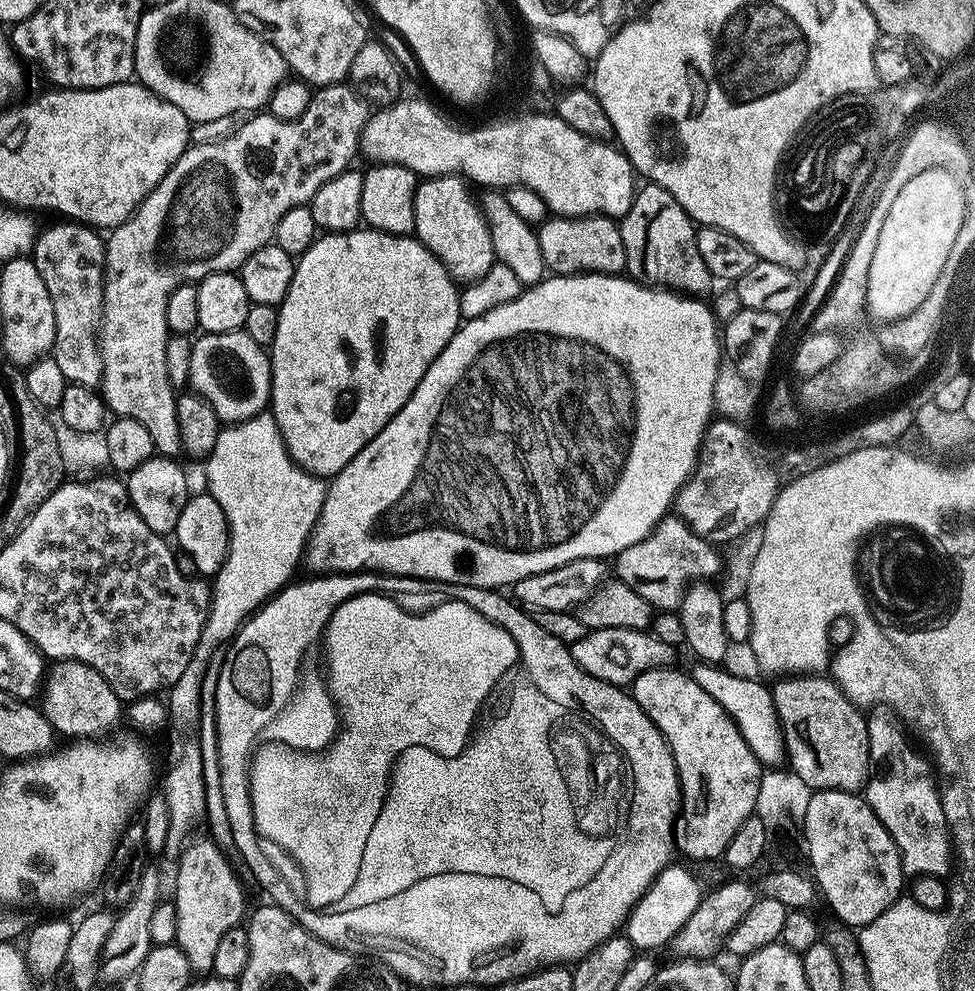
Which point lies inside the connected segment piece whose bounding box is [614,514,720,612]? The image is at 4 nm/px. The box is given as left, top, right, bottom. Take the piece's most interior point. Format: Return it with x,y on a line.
663,567

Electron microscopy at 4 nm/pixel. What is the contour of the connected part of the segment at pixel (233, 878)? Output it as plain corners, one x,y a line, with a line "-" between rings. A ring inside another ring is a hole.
193,839
181,851
178,857
180,865
176,868
174,903
178,914
178,930
175,944
190,958
193,973
196,974
212,972
214,950
218,950
224,934
245,923
244,911
248,908
244,884
240,881
239,874
232,869
232,864
224,853
227,851
215,839
207,839

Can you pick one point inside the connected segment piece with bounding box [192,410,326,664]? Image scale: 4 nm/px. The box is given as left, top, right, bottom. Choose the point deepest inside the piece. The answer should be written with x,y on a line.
271,505

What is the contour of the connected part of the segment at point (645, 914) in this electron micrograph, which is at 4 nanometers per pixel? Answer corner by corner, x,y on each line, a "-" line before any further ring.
670,864
656,876
654,882
632,907
626,921
626,935
636,950
656,950
666,942
671,943
684,928
703,899
703,891
695,878
684,868

